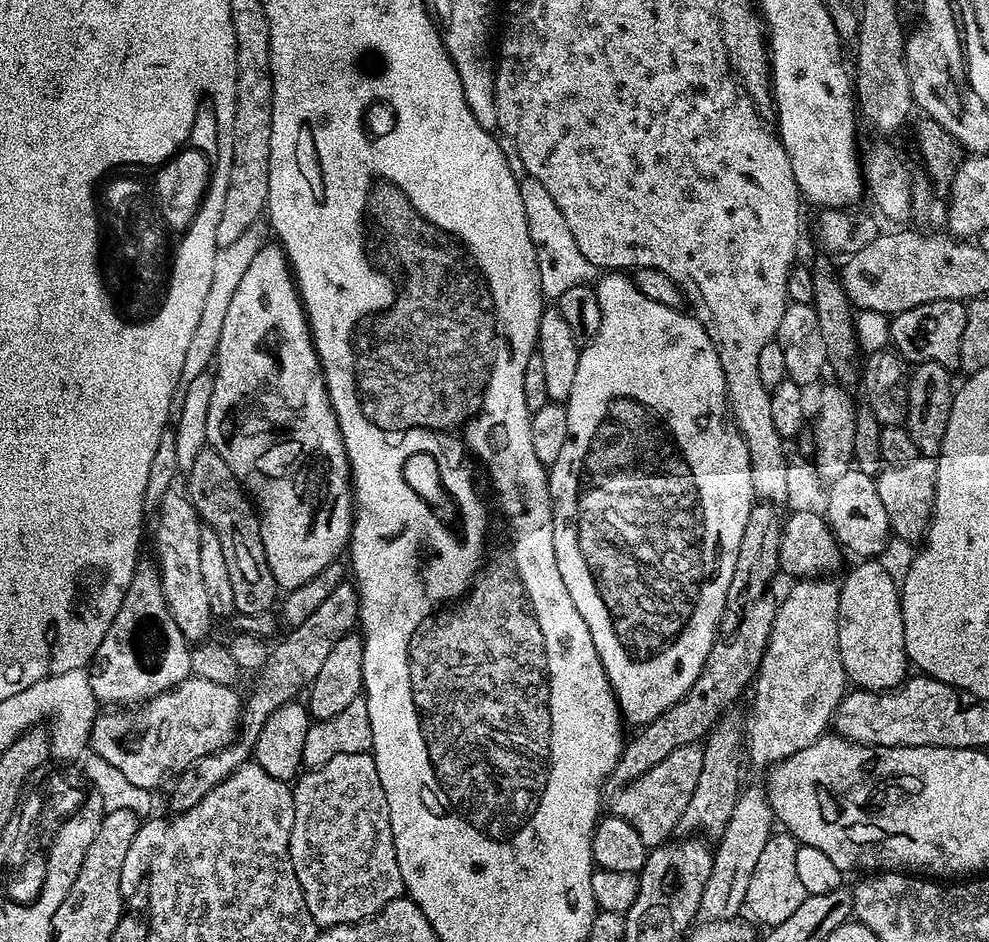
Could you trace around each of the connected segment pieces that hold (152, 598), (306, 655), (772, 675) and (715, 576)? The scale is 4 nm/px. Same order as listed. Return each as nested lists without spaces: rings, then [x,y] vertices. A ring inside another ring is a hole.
[[[144,558],[137,563],[126,598],[122,598],[114,622],[103,633],[102,646],[98,646],[92,657],[88,672],[90,686],[97,701],[104,706],[143,705],[192,676],[190,642],[170,614],[159,567],[148,560]]]
[[[345,582],[306,618],[306,622],[295,625],[292,632],[280,645],[273,647],[268,654],[268,660],[263,668],[259,669],[260,681],[242,704],[240,714],[240,730],[236,734],[236,739],[231,744],[227,744],[222,750],[218,750],[212,755],[198,758],[189,768],[185,768],[171,781],[172,793],[168,796],[168,804],[172,807],[173,813],[185,812],[190,806],[198,806],[218,782],[222,782],[234,770],[238,770],[243,764],[249,763],[253,755],[258,734],[262,734],[262,726],[266,726],[266,720],[274,710],[278,710],[283,704],[293,703],[296,696],[305,691],[311,685],[312,680],[322,670],[322,665],[330,655],[330,650],[334,650],[334,642],[338,642],[343,636],[349,635],[357,627],[360,614],[360,598],[357,589],[351,583]]]
[[[804,578],[796,584],[776,605],[776,617],[774,618],[774,626],[770,630],[770,642],[768,649],[764,651],[764,657],[760,663],[760,671],[756,674],[754,687],[751,689],[750,697],[752,696],[752,720],[746,724],[746,756],[756,768],[764,768],[763,770],[771,769],[774,764],[781,764],[786,758],[790,758],[790,754],[798,754],[798,750],[806,750],[806,746],[810,746],[819,736],[825,735],[829,731],[830,723],[833,721],[836,713],[836,707],[846,695],[846,687],[849,683],[848,675],[844,672],[842,666],[842,658],[838,650],[838,602],[840,601],[840,584],[837,581],[832,581],[832,578],[820,578],[813,582],[811,579]]]
[[[612,270],[607,274],[601,275],[595,281],[594,287],[596,289],[596,297],[598,298],[598,306],[602,310],[600,332],[597,333],[589,344],[583,345],[580,357],[578,358],[578,375],[574,377],[574,390],[570,390],[570,398],[566,401],[569,418],[569,436],[566,438],[566,444],[562,446],[562,454],[558,455],[558,460],[552,464],[548,472],[548,492],[552,495],[554,558],[558,558],[558,571],[562,574],[562,583],[565,584],[566,590],[570,594],[570,599],[574,601],[574,606],[578,606],[578,614],[582,614],[582,618],[590,630],[590,638],[594,638],[594,650],[598,650],[600,665],[604,668],[605,674],[608,675],[608,681],[613,692],[616,693],[616,700],[620,703],[621,717],[627,723],[629,720],[630,723],[636,724],[635,726],[643,726],[674,707],[687,694],[690,688],[694,686],[694,682],[702,674],[702,666],[710,654],[712,644],[716,641],[720,619],[724,617],[726,594],[730,590],[730,582],[734,578],[734,562],[738,562],[738,546],[742,542],[742,530],[746,530],[746,518],[750,518],[750,510],[754,503],[752,479],[750,478],[750,454],[746,450],[746,442],[740,436],[739,432],[736,431],[735,427],[727,426],[728,428],[724,428],[724,420],[726,424],[726,417],[729,415],[730,409],[728,407],[726,382],[722,374],[722,362],[718,362],[718,354],[714,350],[714,342],[710,342],[706,330],[698,323],[695,316],[679,308],[662,306],[658,302],[646,298],[646,294],[642,294],[642,290],[638,290],[638,286],[633,282],[631,275],[625,274],[620,270]]]

